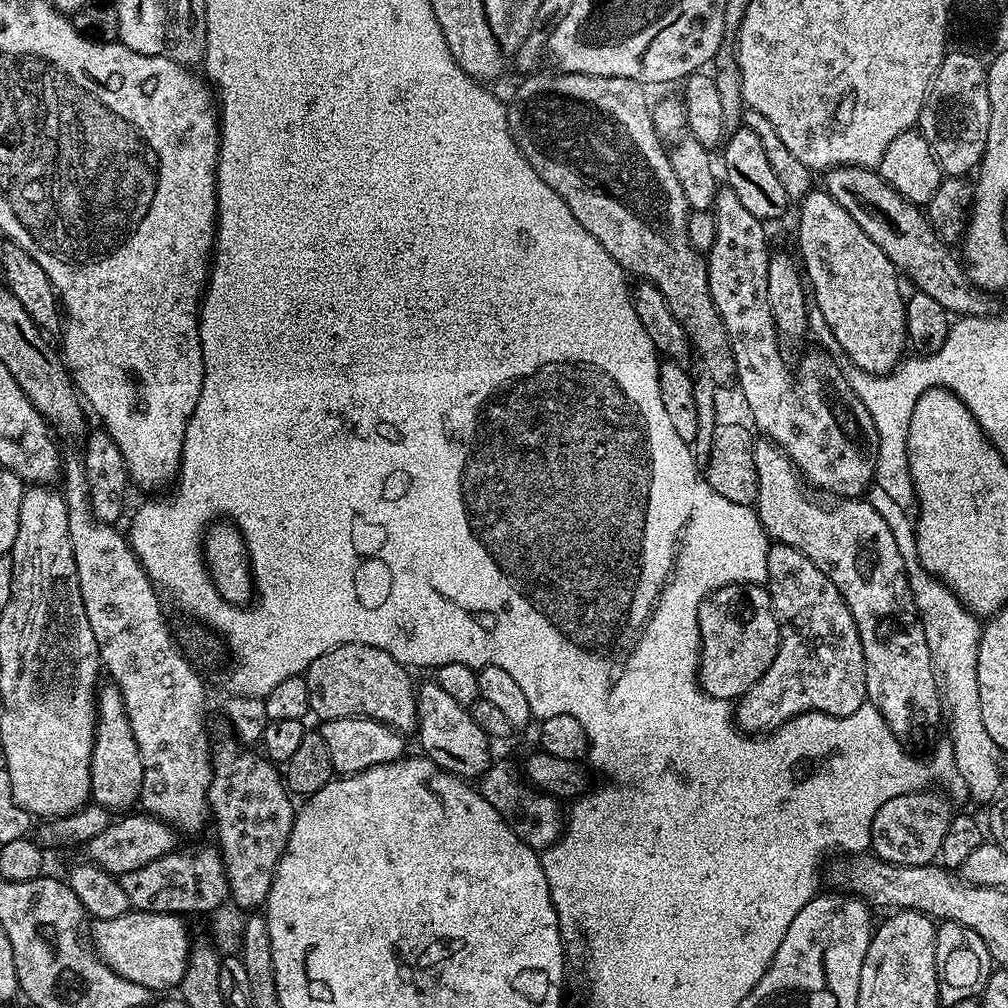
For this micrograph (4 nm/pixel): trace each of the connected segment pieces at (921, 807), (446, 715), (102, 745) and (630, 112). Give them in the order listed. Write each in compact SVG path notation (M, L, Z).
M935 791L911 792L898 798L890 798L872 823L871 851L887 864L898 866L922 866L933 863L939 857L942 838L954 815L954 808L943 795L935 796Z
M428 682L428 684L419 685L416 688L416 727L414 732L415 735L420 735L419 751L423 755L427 756L429 760L433 760L439 768L445 768L448 772L461 778L479 778L493 763L494 757L488 753L490 737L484 733L482 726L478 726L478 722L474 722L471 711L465 705L454 702L454 698L450 698L450 694L446 694L446 690L442 690L442 686L438 686L435 682Z
M115 686L107 687L99 689L96 702L96 737L90 762L91 799L113 813L120 814L139 801L144 767L136 739L130 730L124 693Z
M557 71L556 76L540 76L541 74L532 74L529 80L524 80L520 84L520 89L516 92L512 104L507 105L508 109L508 125L512 131L512 137L516 145L522 150L522 154L530 162L530 166L534 166L534 170L538 170L538 174L542 178L542 182L546 182L546 186L550 186L550 190L554 190L566 202L566 206L570 206L570 210L574 214L574 218L578 218L578 222L582 226L586 226L586 230L590 234L594 234L594 238L598 238L600 245L606 250L606 254L610 254L625 273L631 274L636 278L643 278L647 283L658 286L658 290L662 290L662 294L666 298L666 302L670 306L670 310L678 318L678 322L688 331L688 338L691 347L700 355L703 371L706 371L713 378L718 386L724 384L732 384L736 378L736 363L734 362L734 354L732 353L732 343L728 337L726 326L722 322L722 318L718 314L718 310L712 301L710 294L710 286L708 285L708 262L707 259L691 245L690 238L687 234L688 218L690 209L686 202L686 194L682 194L682 185L678 183L678 174L674 174L674 166L670 159L669 153L666 151L665 143L654 130L652 122L652 109L650 107L650 99L646 93L645 85L639 84L636 80L630 78L606 78L605 76L587 76L586 74L574 74L573 72Z

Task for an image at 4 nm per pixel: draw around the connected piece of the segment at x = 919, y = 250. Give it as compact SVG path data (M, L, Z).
M858 166L834 168L827 173L826 190L848 211L850 218L866 230L866 238L890 258L890 262L905 277L916 283L919 291L930 294L950 314L987 316L993 311L993 297L983 288L977 288L968 278L967 271L949 245L936 234L927 215L917 205L902 198L883 180L879 171Z

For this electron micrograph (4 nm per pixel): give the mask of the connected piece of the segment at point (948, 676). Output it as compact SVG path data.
M873 483L866 493L866 499L890 526L894 542L898 542L898 554L902 554L906 588L911 603L920 613L920 621L926 634L926 646L930 646L930 662L934 666L934 682L938 686L940 707L943 719L948 724L950 743L954 750L954 762L958 762L958 771L966 781L968 795L973 801L996 800L1000 788L1000 756L1002 749L986 734L982 722L982 702L978 702L978 642L980 641L981 621L973 616L952 589L937 580L931 572L920 565L916 557L916 538L914 520L909 509L898 506L882 490L882 486Z

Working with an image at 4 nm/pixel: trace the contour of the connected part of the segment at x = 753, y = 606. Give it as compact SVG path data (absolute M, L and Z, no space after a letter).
M731 584L710 593L698 610L698 630L700 687L719 700L739 700L762 674L766 674L778 654L780 627L764 584Z

